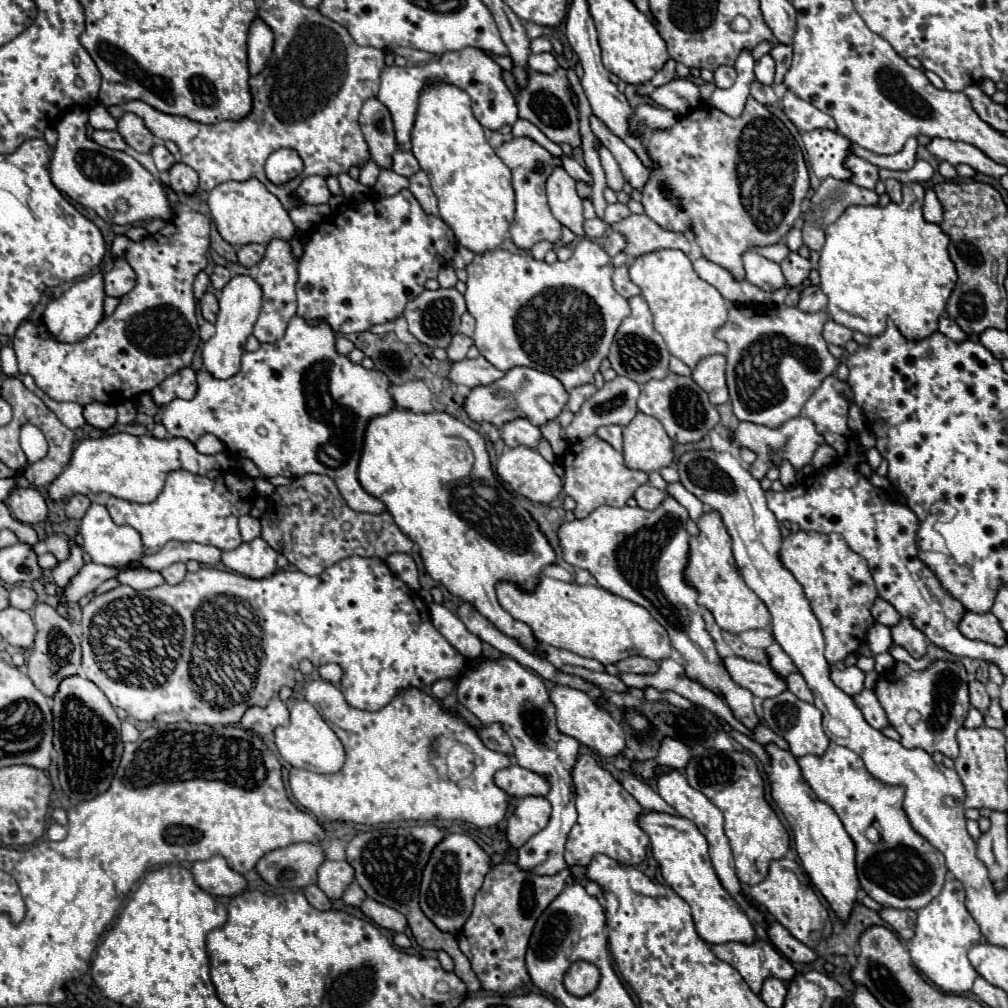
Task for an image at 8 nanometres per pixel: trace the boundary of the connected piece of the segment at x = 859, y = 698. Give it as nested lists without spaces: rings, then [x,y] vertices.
[[[863,690],[861,694],[857,694],[853,698],[855,698],[855,704],[859,706],[859,710],[863,712],[865,720],[873,728],[881,730],[881,728],[887,728],[889,726],[889,720],[885,716],[885,710],[881,708],[881,704],[879,704],[879,700],[877,700],[877,696],[875,696],[873,690]]]

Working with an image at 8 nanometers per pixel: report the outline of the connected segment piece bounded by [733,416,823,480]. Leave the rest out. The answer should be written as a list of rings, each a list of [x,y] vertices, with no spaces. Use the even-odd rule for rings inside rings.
[[[805,416],[791,418],[791,420],[783,422],[777,428],[757,426],[757,424],[751,424],[751,422],[739,422],[737,430],[733,432],[733,438],[739,442],[739,446],[747,446],[749,450],[755,450],[757,460],[755,460],[755,464],[749,470],[759,480],[765,476],[765,472],[771,466],[777,466],[783,458],[787,458],[795,468],[803,468],[803,466],[811,464],[813,452],[817,450],[817,446],[823,444],[823,436],[815,430],[815,424],[809,418],[805,418]]]

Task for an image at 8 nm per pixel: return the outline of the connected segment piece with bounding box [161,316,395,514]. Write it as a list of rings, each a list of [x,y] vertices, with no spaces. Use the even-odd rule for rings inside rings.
[[[293,316],[281,340],[277,340],[275,344],[261,344],[259,350],[243,354],[241,368],[233,378],[219,380],[213,378],[207,370],[199,370],[195,398],[171,400],[163,408],[161,424],[167,428],[171,436],[183,436],[191,442],[195,442],[203,434],[217,436],[227,444],[227,448],[233,454],[237,452],[241,458],[253,460],[263,478],[299,478],[309,472],[325,474],[333,478],[347,506],[351,506],[357,512],[379,514],[385,510],[385,504],[363,490],[357,478],[357,466],[363,450],[367,424],[375,416],[383,416],[395,408],[395,400],[389,388],[391,382],[387,374],[375,368],[367,370],[335,350],[335,332],[325,320],[321,320],[319,324],[309,324],[301,316]]]

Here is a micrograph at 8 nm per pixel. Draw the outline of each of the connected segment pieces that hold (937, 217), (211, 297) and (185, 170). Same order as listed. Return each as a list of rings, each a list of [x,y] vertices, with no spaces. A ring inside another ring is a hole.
[[[929,188],[927,194],[925,194],[925,206],[923,206],[923,218],[927,222],[933,222],[933,224],[939,224],[943,220],[943,208],[935,196],[935,192]]]
[[[207,292],[201,300],[199,300],[199,304],[201,304],[201,314],[203,314],[203,318],[207,320],[207,322],[211,322],[211,324],[215,324],[215,316],[217,316],[217,296],[213,294],[213,292]]]
[[[175,162],[171,168],[169,168],[169,186],[175,190],[175,192],[185,192],[185,194],[193,194],[199,186],[199,176],[197,172],[183,164],[183,162]]]

